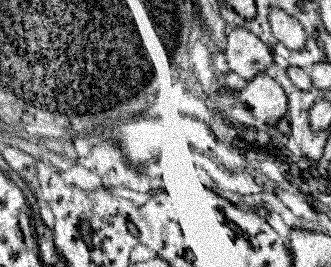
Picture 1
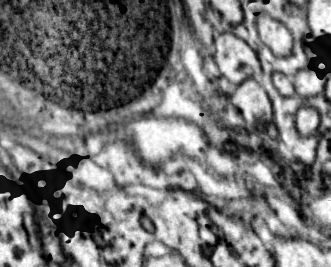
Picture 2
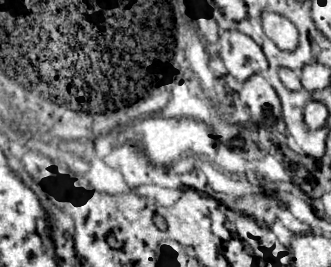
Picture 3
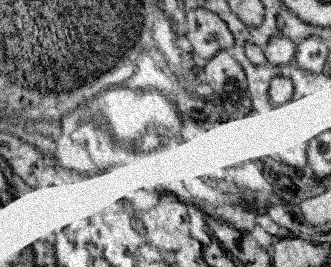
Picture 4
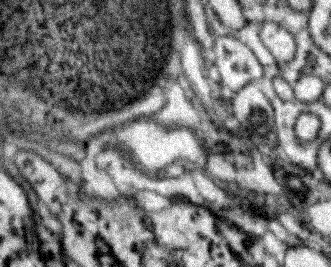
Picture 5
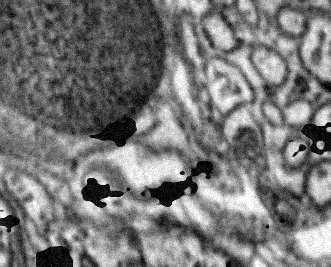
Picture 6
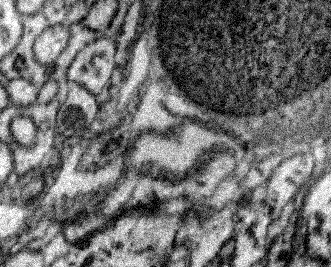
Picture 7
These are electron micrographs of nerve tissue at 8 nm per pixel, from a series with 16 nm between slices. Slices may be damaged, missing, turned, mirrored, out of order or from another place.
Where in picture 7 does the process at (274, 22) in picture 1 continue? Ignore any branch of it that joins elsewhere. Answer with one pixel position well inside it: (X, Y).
(49, 46)

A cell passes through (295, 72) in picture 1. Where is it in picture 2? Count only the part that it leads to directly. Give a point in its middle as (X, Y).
(281, 82)

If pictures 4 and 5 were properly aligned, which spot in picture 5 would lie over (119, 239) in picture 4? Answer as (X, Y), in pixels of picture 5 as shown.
(127, 234)

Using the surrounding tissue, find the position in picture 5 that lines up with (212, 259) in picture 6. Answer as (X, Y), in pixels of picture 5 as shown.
(226, 238)

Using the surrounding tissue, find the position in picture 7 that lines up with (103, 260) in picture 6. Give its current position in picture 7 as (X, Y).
(213, 241)

